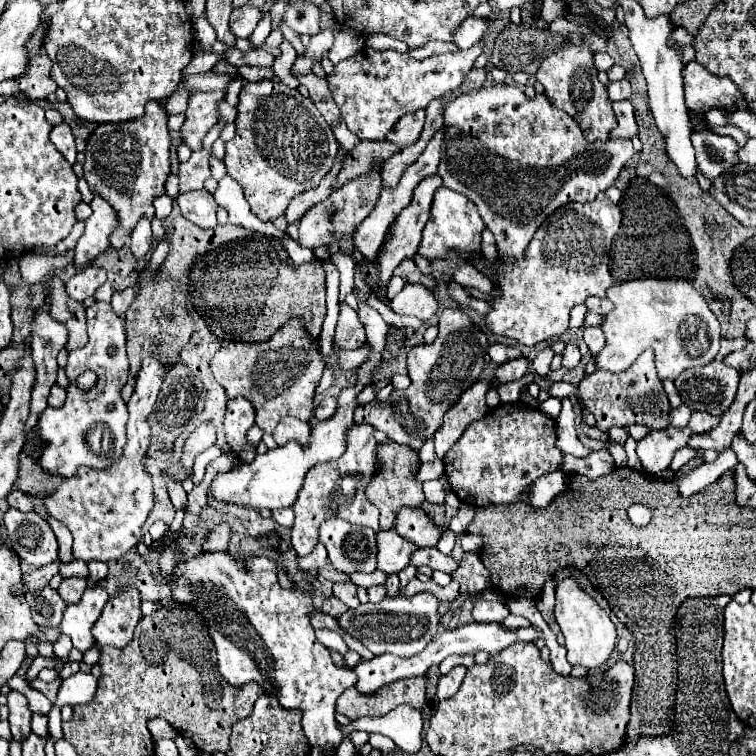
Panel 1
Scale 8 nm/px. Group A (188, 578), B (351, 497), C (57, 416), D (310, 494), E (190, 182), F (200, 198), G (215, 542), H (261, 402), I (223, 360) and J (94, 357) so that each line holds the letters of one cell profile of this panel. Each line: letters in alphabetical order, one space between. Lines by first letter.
A
B D
C J
E
F
G
H I

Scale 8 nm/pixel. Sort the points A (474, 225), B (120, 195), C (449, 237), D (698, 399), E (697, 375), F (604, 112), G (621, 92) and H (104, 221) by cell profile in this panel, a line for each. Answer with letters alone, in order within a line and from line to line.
A C
B
D E
F
G
H

